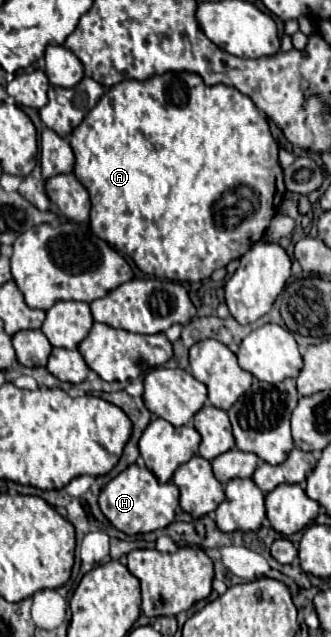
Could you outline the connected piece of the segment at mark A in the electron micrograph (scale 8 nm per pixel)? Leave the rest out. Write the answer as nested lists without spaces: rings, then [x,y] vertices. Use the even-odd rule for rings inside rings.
[[[170,71],[164,75],[152,75],[144,81],[126,79],[110,87],[108,93],[102,95],[98,105],[84,117],[84,121],[72,131],[70,145],[76,155],[74,175],[80,179],[80,183],[88,189],[92,211],[90,211],[90,227],[104,239],[108,245],[112,245],[122,255],[130,257],[140,271],[146,275],[168,279],[176,283],[194,283],[208,279],[212,271],[226,267],[230,261],[240,259],[266,231],[272,217],[278,213],[282,205],[282,197],[286,193],[284,181],[282,181],[282,167],[278,163],[278,145],[270,133],[268,119],[258,111],[258,107],[252,103],[248,95],[242,95],[238,89],[228,85],[212,85],[208,87],[198,73],[188,71]]]

